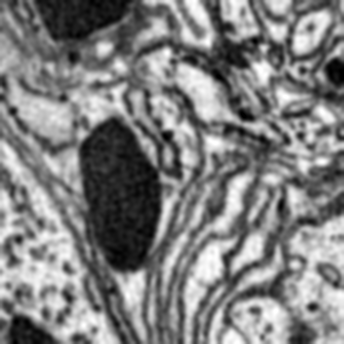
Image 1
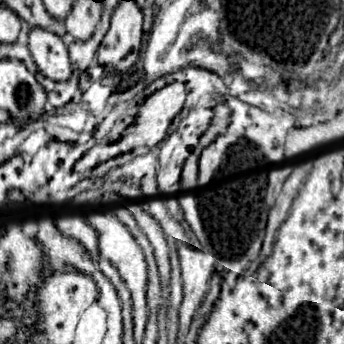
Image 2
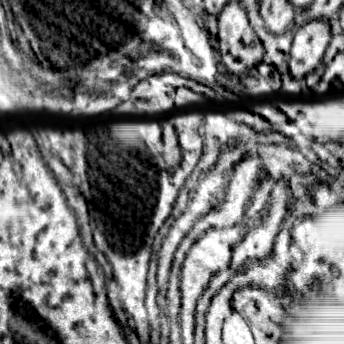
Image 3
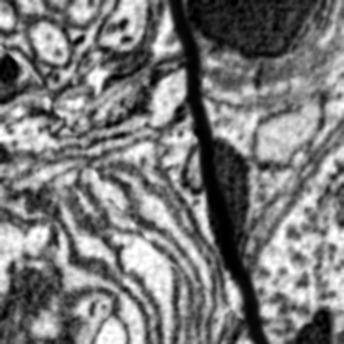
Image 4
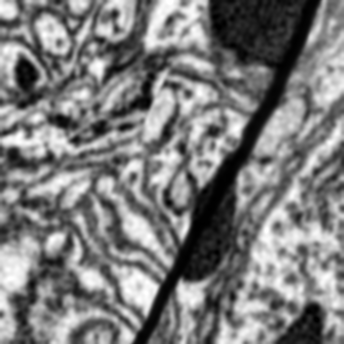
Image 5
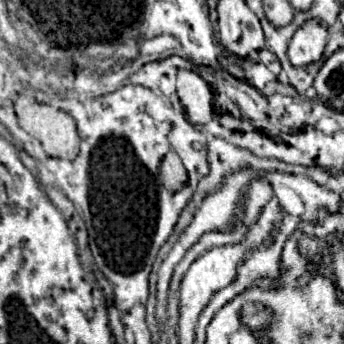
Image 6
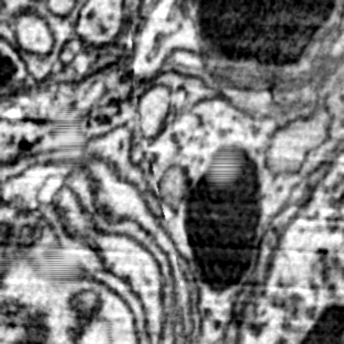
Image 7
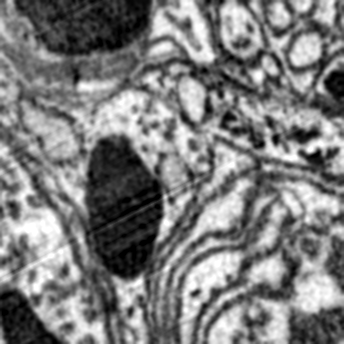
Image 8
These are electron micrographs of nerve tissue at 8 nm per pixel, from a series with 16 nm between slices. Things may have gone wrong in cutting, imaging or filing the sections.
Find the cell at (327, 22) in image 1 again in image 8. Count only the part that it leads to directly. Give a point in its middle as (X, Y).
(307, 50)

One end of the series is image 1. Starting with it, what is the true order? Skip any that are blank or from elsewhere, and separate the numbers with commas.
1, 2, 3, 4, 5, 6, 7, 8

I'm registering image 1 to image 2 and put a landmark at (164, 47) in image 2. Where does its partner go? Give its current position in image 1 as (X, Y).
(195, 24)

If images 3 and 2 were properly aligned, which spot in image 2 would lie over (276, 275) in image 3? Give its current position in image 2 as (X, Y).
(50, 256)

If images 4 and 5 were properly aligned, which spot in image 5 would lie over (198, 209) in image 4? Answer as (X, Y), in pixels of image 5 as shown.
(182, 228)

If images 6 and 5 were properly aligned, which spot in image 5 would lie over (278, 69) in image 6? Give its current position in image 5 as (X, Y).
(81, 62)

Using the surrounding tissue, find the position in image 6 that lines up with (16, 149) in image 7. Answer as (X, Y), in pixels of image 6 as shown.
(324, 162)

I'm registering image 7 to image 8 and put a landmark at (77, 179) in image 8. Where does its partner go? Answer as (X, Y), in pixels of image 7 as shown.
(269, 192)

